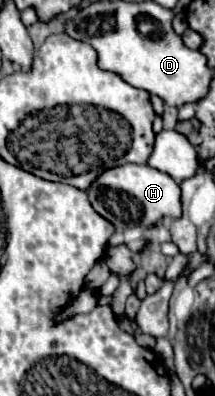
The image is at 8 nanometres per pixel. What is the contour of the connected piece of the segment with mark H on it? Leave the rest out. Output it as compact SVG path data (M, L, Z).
M125 163L119 167L105 169L87 189L87 199L91 207L105 217L117 231L133 227L151 227L157 223L159 217L179 217L181 215L181 189L167 173L161 173L149 165L133 165Z

